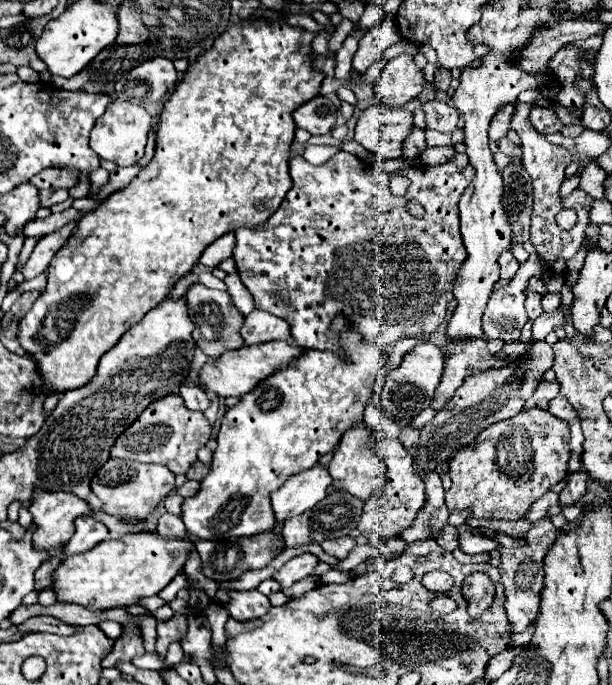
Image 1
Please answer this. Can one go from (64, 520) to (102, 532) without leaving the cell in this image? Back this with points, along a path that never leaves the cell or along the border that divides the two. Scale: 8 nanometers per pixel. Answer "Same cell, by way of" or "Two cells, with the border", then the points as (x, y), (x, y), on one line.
Two cells, with the border (65, 544), (73, 538), (75, 533), (74, 521), (80, 515), (90, 514), (100, 520)

